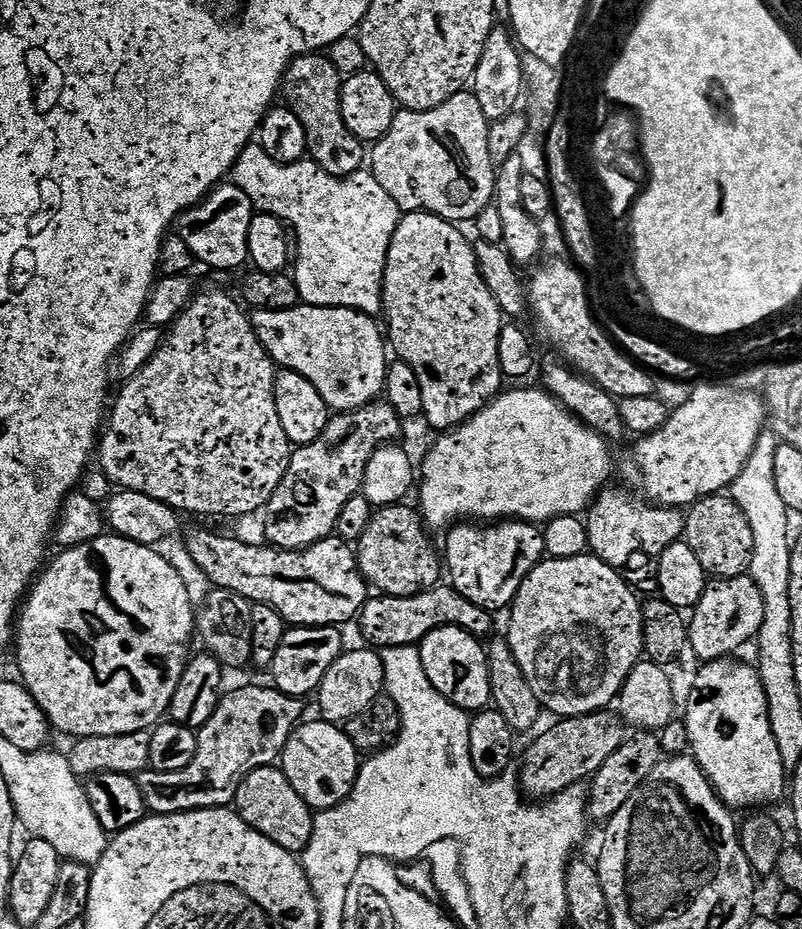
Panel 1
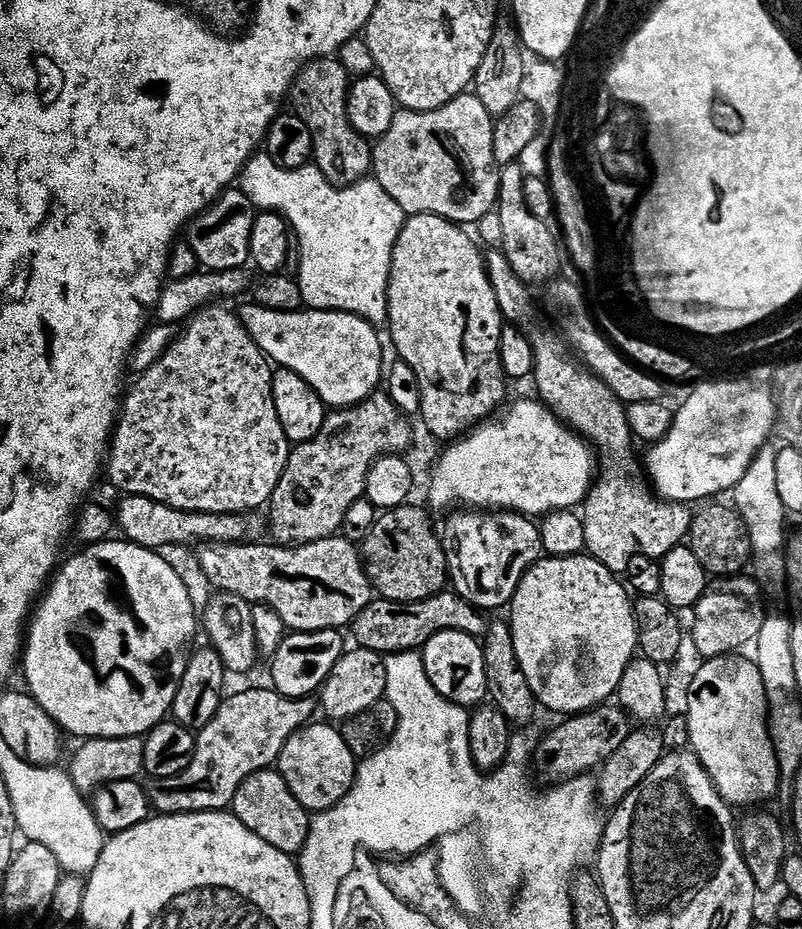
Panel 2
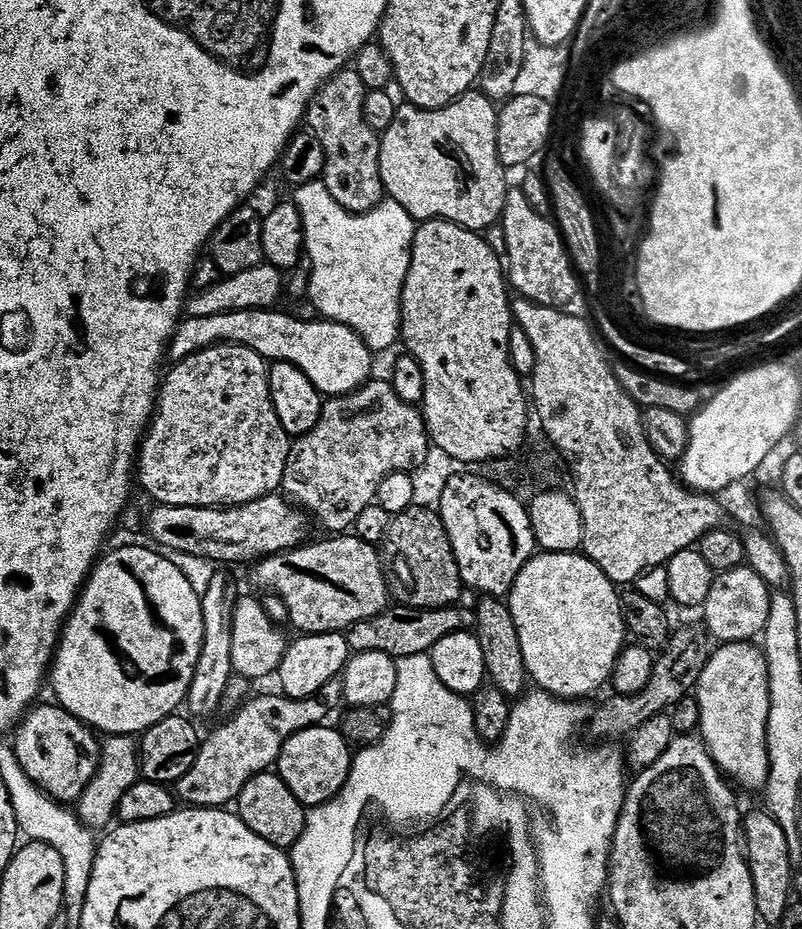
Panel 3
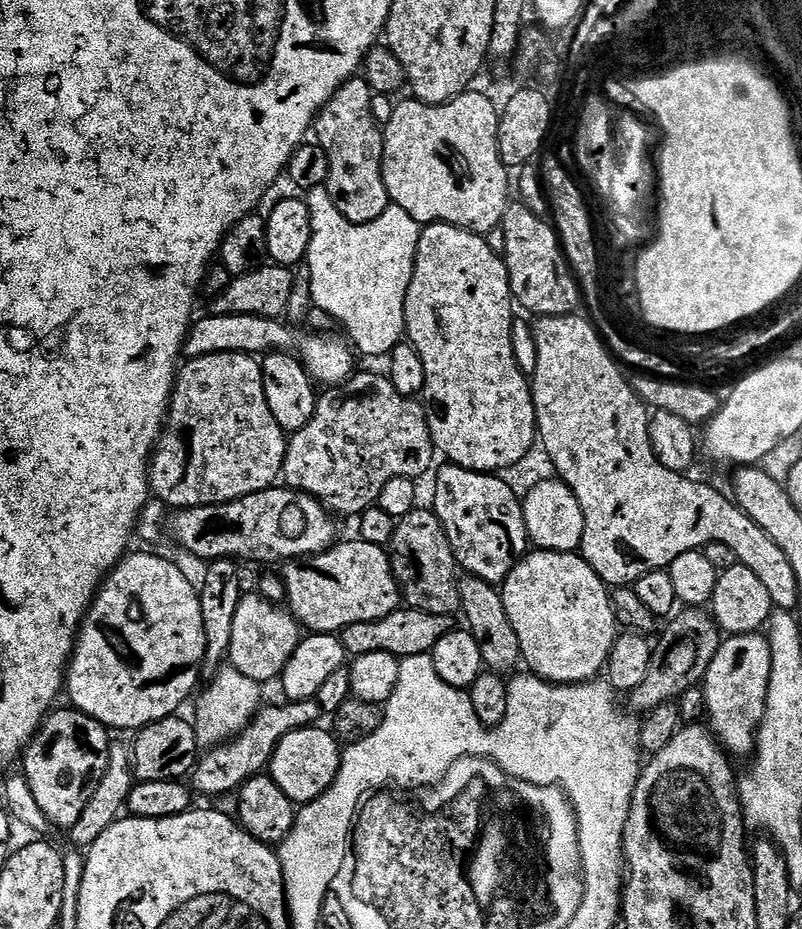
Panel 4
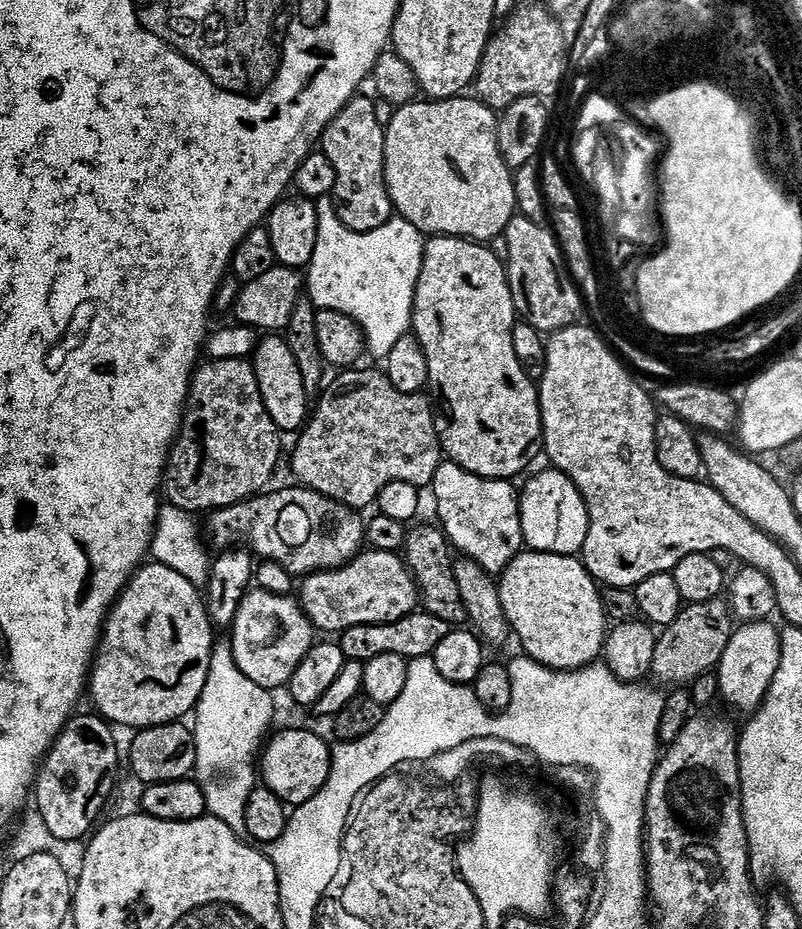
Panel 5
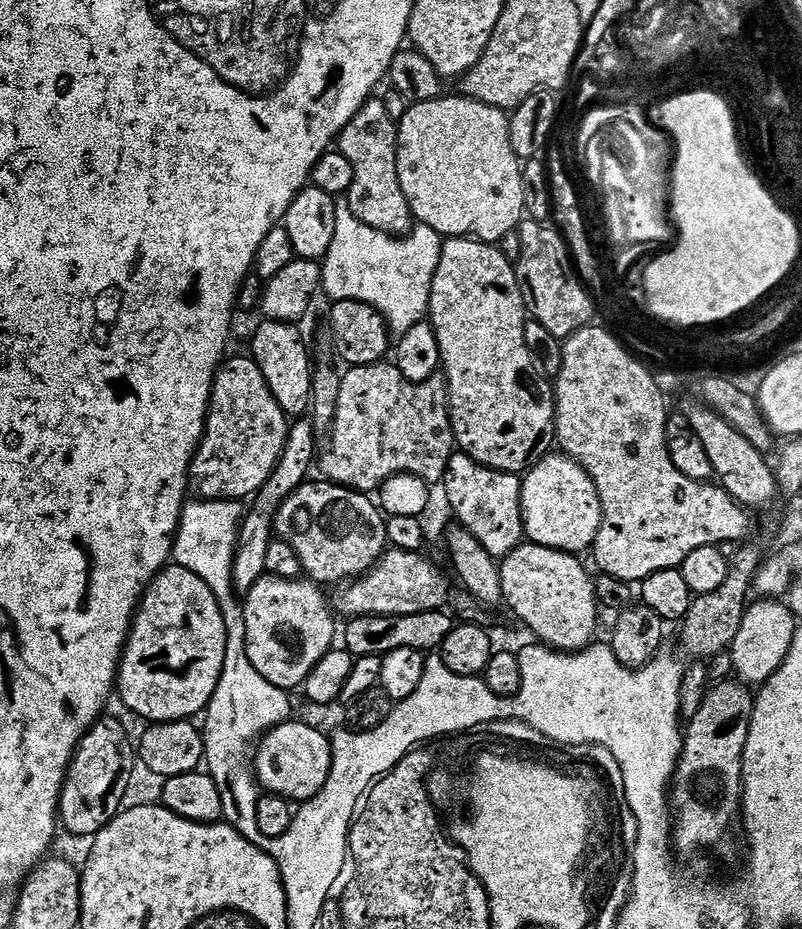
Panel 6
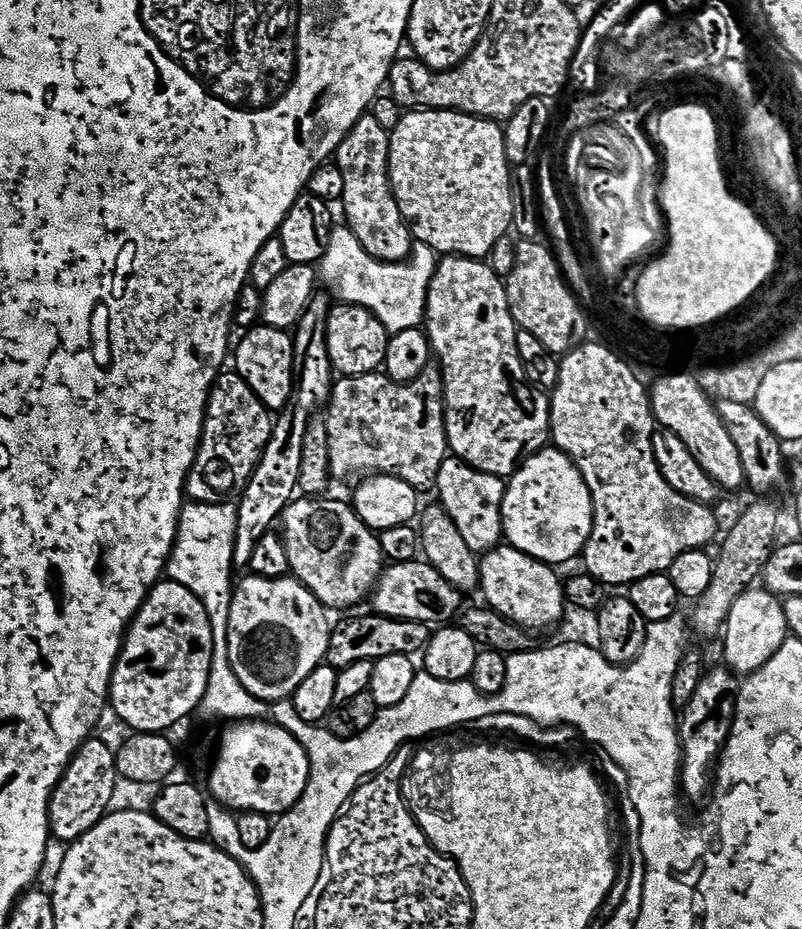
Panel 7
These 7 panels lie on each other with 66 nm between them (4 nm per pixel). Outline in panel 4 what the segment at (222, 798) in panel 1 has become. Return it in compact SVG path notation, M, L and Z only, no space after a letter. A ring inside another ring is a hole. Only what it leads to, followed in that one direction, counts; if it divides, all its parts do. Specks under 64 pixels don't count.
M315 699L311 700L293 700L291 702L283 702L284 704L272 704L261 707L256 713L255 718L248 723L246 730L242 730L232 740L226 744L220 744L217 748L209 748L197 759L195 768L190 773L190 784L197 793L200 792L204 796L224 796L227 792L235 793L242 785L247 782L251 776L261 775L271 765L272 755L278 746L278 742L282 742L282 738L286 738L286 734L290 734L299 728L311 728L317 723L316 720L320 716L320 708L316 705Z

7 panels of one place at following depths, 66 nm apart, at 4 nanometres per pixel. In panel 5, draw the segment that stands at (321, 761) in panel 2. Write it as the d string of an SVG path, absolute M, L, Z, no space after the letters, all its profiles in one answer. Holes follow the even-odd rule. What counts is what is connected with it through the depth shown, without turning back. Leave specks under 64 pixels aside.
M292 728L289 732L278 732L267 741L262 752L263 783L279 800L283 800L285 805L305 804L307 800L314 798L314 794L318 794L318 790L322 790L330 774L332 754L329 745L324 745L322 737L315 736L312 732L303 732L300 728Z

